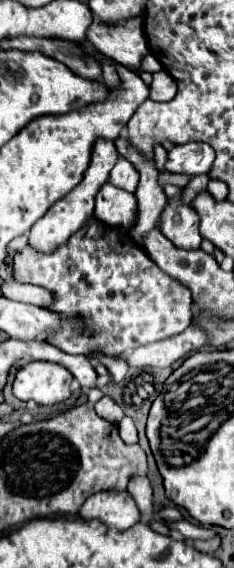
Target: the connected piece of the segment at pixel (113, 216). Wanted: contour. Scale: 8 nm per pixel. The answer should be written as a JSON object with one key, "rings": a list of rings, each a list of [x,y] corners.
{"rings":[[[106,182],[100,188],[100,194],[96,194],[96,206],[94,216],[110,226],[118,226],[128,230],[134,216],[136,216],[136,198],[134,194],[128,194],[110,182]]]}

